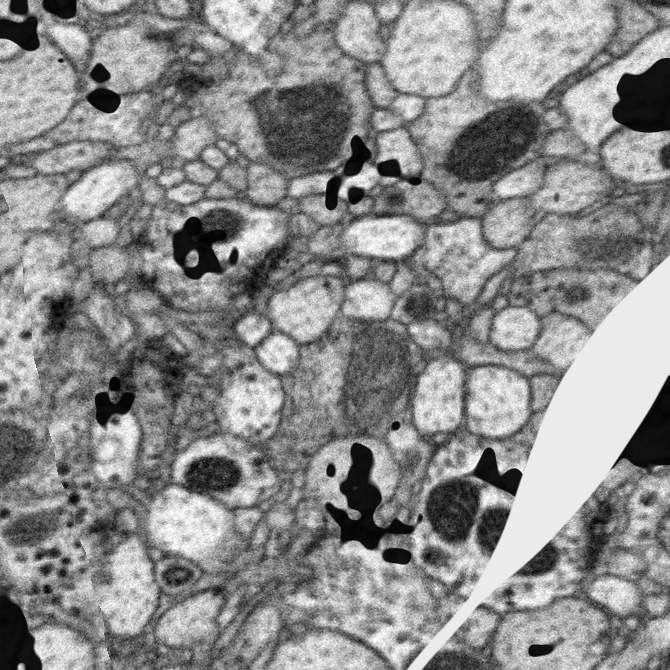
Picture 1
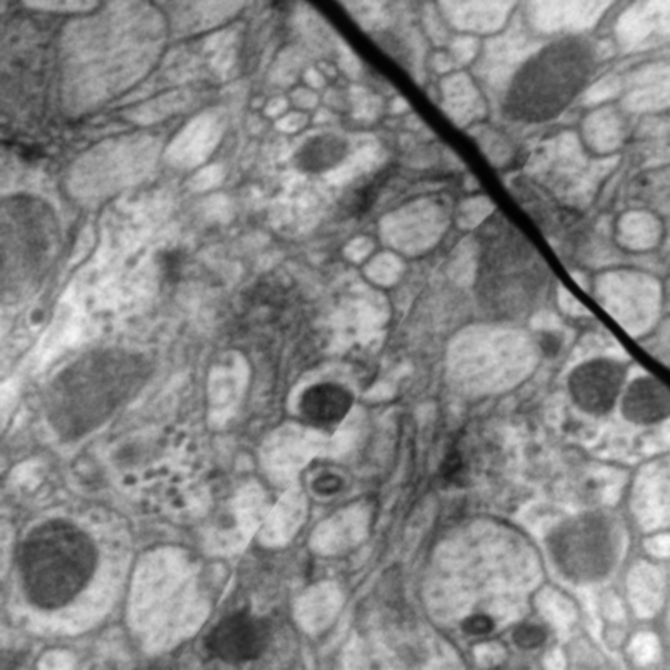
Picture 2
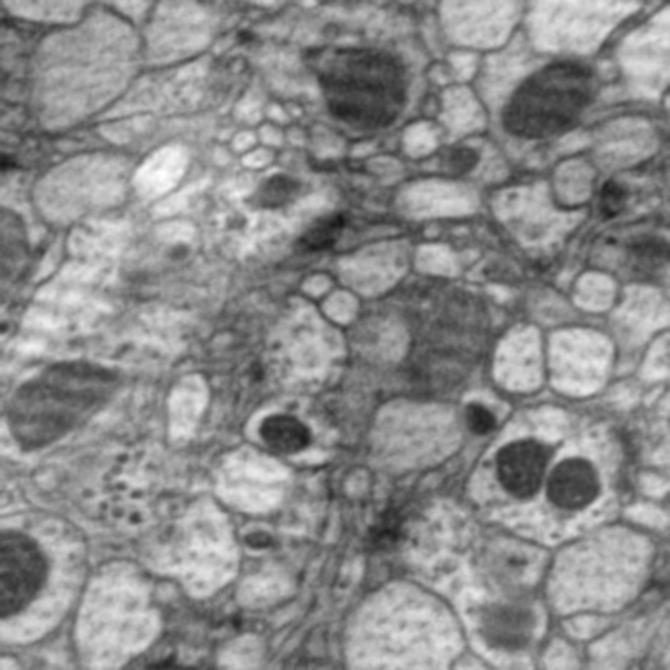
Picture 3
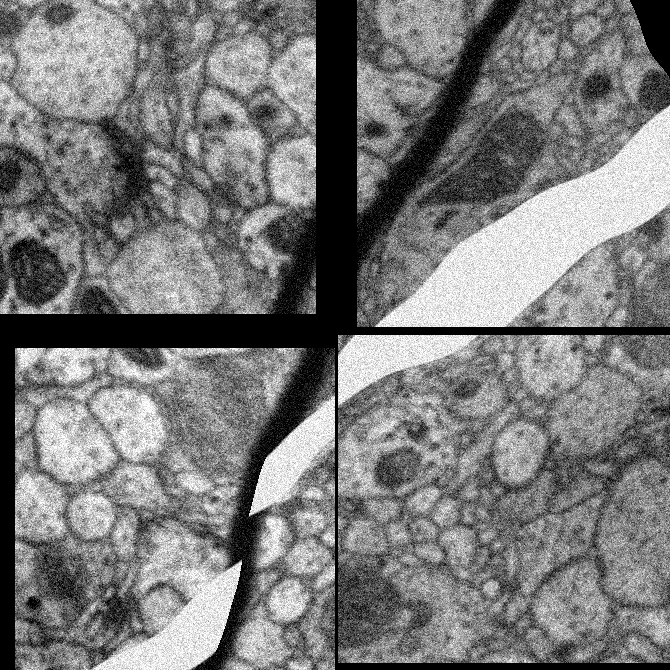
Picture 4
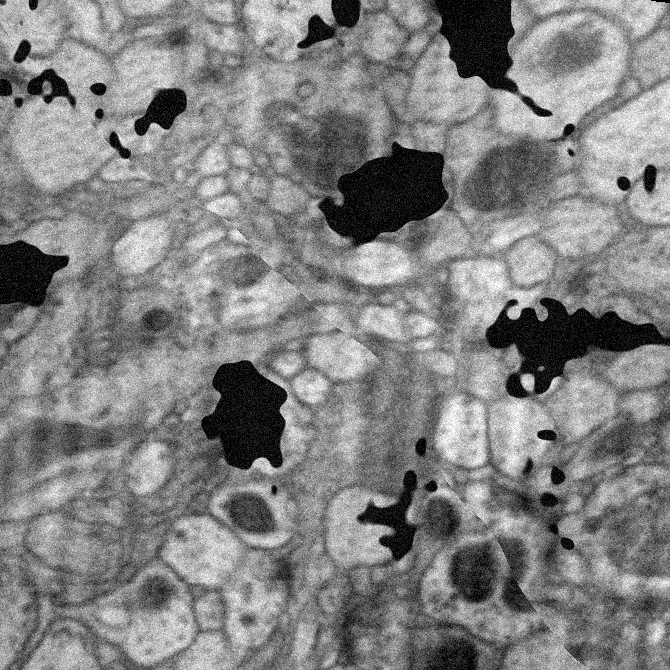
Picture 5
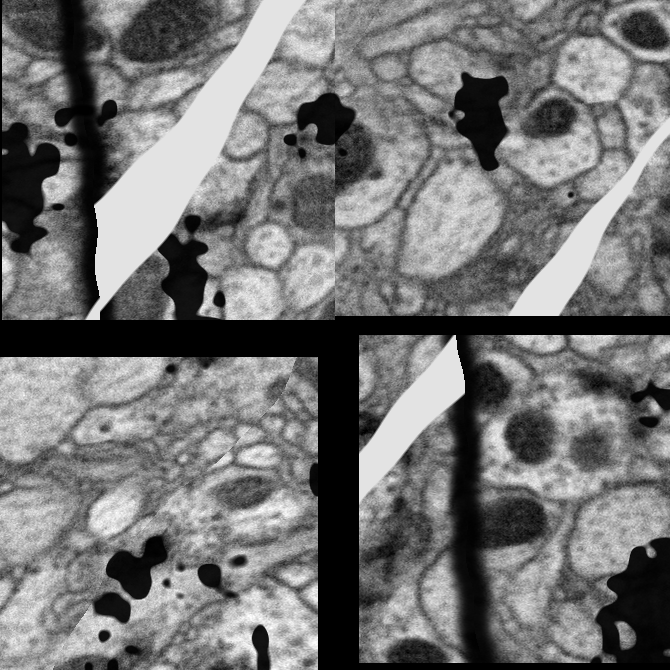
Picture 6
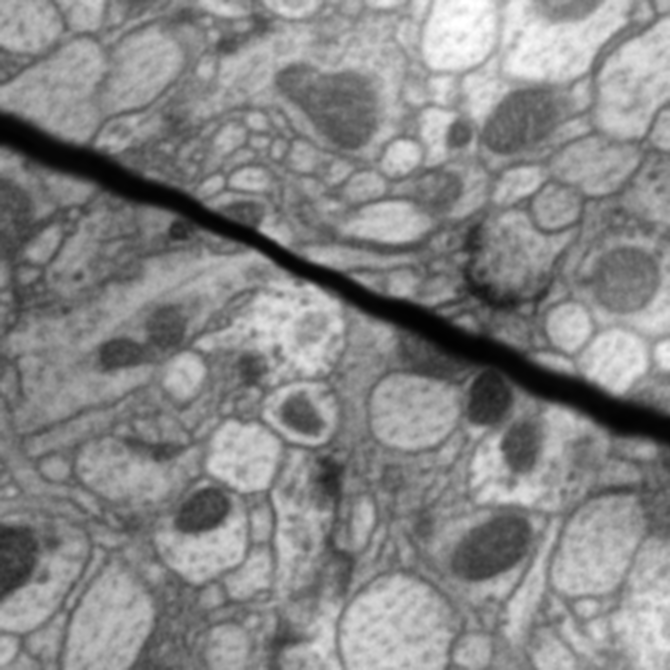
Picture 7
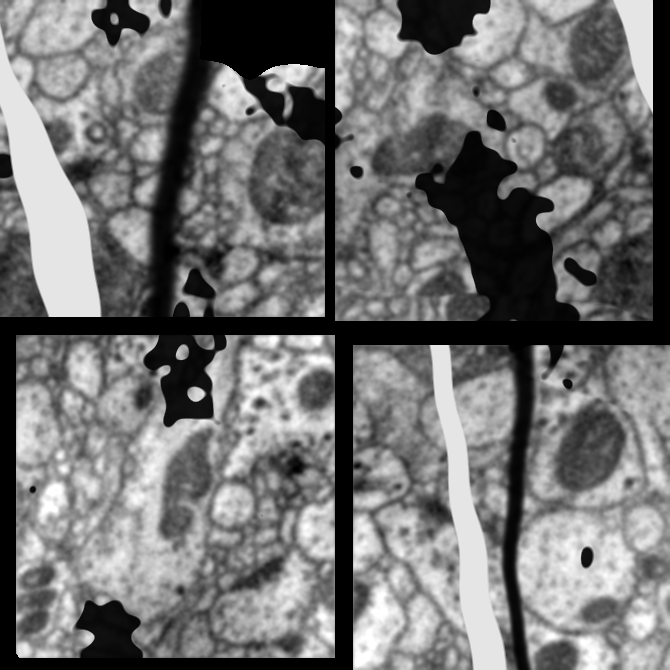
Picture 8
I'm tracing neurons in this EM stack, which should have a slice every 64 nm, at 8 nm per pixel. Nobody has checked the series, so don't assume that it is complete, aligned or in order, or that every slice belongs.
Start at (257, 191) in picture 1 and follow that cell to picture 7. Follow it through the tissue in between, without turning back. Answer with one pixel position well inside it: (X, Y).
(305, 158)

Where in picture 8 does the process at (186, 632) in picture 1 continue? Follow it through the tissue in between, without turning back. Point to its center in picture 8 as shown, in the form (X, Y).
(426, 618)

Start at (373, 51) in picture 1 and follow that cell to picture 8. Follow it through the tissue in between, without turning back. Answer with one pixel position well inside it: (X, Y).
(391, 35)

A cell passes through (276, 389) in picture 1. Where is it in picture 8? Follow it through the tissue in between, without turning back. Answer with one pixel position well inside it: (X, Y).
(298, 404)

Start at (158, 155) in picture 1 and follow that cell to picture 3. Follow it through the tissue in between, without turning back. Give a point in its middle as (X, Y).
(198, 130)

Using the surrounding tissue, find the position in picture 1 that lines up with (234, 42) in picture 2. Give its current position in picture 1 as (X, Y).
(137, 111)

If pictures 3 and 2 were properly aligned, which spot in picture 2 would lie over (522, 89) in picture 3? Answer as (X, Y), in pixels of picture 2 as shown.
(518, 75)

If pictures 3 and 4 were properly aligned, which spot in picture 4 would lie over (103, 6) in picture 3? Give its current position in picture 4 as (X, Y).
(653, 608)

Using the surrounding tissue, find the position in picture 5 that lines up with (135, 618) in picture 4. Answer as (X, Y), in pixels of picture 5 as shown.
(559, 269)

